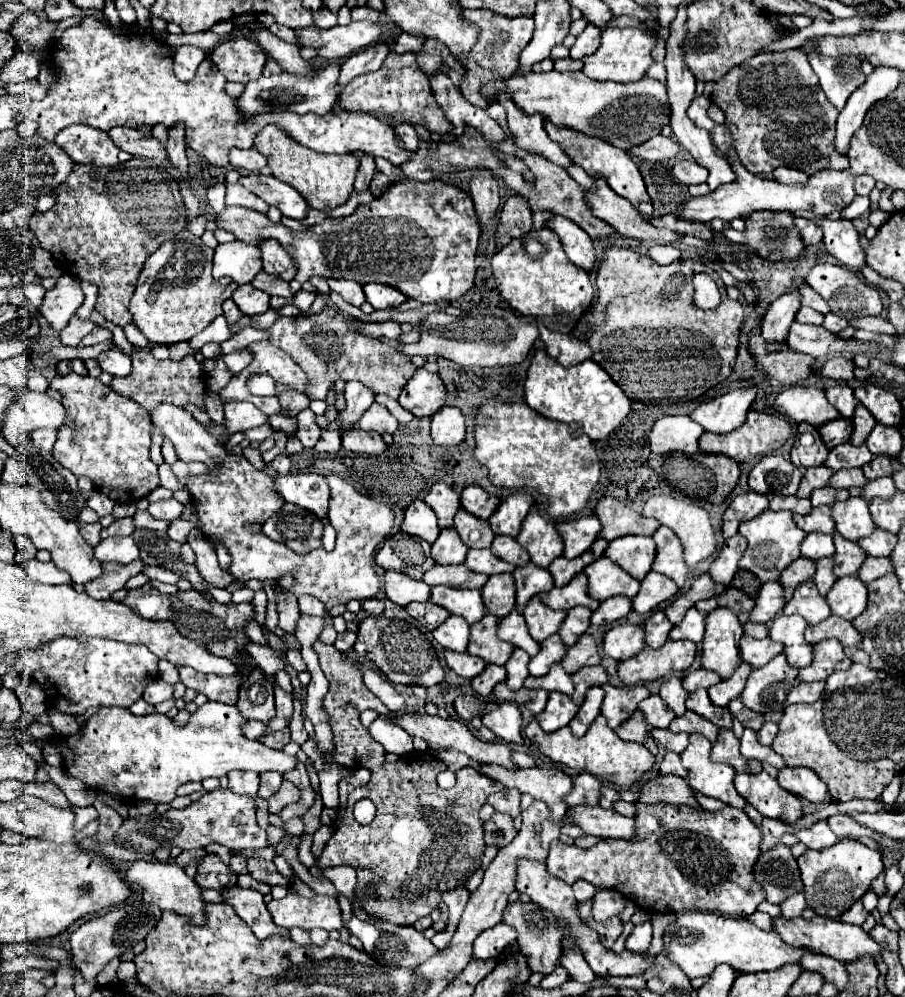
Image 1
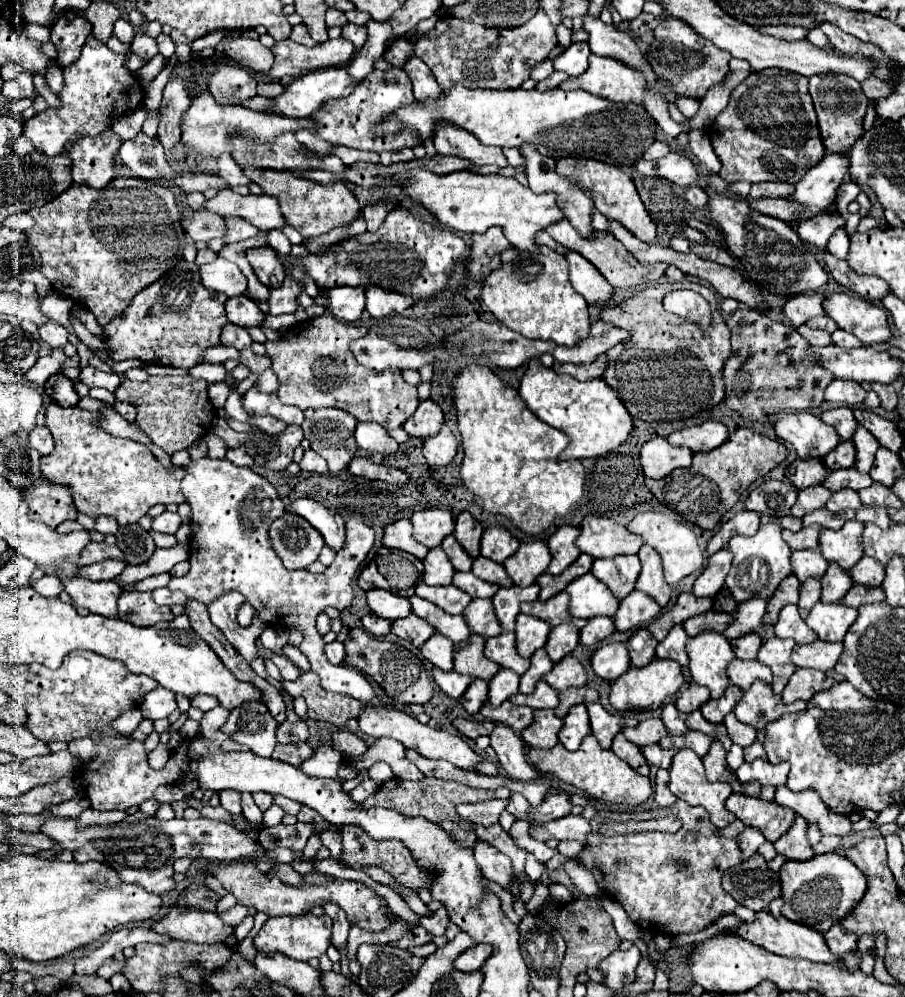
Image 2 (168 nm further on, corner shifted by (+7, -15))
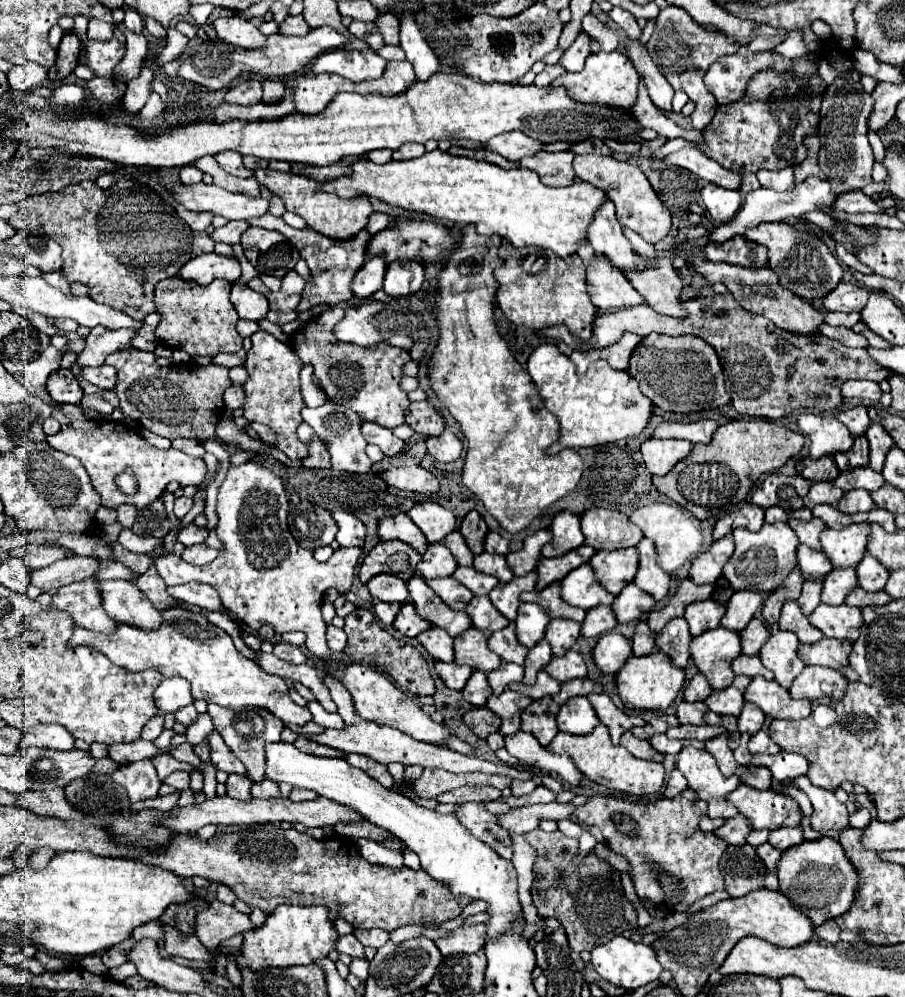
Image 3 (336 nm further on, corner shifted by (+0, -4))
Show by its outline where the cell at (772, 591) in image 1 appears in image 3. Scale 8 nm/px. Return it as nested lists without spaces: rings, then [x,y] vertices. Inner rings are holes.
[[[737,591],[727,603],[727,611],[721,619],[721,625],[731,631],[741,631],[753,619],[753,613],[761,605],[763,595],[755,591]]]

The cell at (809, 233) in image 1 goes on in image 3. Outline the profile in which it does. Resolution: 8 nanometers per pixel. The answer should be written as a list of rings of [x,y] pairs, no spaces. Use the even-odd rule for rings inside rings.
[[[851,191],[845,193],[845,197],[839,197],[833,203],[833,209],[845,211],[845,213],[885,213],[883,207],[879,207],[871,197],[867,197],[863,191]]]

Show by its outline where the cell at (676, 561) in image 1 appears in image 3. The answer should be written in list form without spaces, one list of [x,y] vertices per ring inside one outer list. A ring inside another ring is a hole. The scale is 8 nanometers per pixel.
[[[641,539],[641,543],[635,549],[639,553],[639,571],[633,583],[641,591],[655,597],[655,601],[661,601],[669,591],[671,577],[663,569],[659,569],[659,565],[655,563],[655,547],[651,545],[651,541]]]

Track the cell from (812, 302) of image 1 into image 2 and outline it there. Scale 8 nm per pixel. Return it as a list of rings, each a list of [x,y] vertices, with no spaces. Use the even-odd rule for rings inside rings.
[[[818,316],[818,318],[810,318],[806,322],[810,328],[820,328],[820,330],[826,330],[826,332],[834,332],[836,330],[836,322],[828,316]]]

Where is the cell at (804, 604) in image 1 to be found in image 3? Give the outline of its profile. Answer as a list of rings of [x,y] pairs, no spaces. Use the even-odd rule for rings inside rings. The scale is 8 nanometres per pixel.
[[[787,601],[783,605],[781,617],[779,617],[779,629],[795,633],[801,643],[815,643],[823,639],[823,633],[819,633],[819,629],[815,629],[801,613],[797,601]]]

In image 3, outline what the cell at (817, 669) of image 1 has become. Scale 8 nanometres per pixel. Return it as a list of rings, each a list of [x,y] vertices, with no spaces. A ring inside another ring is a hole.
[[[805,667],[799,677],[793,681],[789,693],[793,699],[821,699],[831,697],[835,701],[841,701],[847,689],[847,679],[833,669],[823,667]]]

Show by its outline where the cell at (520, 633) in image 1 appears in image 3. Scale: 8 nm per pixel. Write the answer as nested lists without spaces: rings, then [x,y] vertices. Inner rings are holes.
[[[511,621],[505,629],[501,631],[495,631],[491,637],[489,637],[489,647],[491,651],[495,651],[503,661],[511,661],[511,663],[517,663],[517,665],[523,665],[529,649],[523,647],[519,641],[517,641],[517,635],[515,635],[515,623]]]

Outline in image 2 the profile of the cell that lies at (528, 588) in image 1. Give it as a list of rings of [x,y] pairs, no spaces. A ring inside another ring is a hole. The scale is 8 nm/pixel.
[[[532,584],[532,586],[512,586],[512,588],[500,588],[494,596],[494,608],[496,608],[496,616],[502,624],[504,630],[514,630],[514,620],[520,614],[520,604],[524,602],[536,602],[540,594],[540,586]]]

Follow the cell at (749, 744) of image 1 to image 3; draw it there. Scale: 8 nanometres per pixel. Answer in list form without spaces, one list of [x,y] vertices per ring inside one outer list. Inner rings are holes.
[[[779,751],[777,755],[753,755],[751,765],[763,765],[773,773],[775,781],[795,779],[807,773],[809,761],[799,753]]]

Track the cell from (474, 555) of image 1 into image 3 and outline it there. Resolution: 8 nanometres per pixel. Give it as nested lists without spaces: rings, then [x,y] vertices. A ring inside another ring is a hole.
[[[457,567],[453,573],[453,579],[465,585],[473,595],[489,595],[489,591],[499,583],[495,577],[483,575],[473,567]]]

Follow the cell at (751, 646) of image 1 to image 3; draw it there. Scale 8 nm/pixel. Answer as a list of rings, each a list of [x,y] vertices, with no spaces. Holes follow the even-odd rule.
[[[739,655],[733,659],[731,669],[735,671],[735,675],[747,675],[747,677],[757,677],[763,675],[765,679],[773,679],[773,673],[769,669],[763,667],[763,663],[759,661],[759,657],[747,657],[747,655]]]

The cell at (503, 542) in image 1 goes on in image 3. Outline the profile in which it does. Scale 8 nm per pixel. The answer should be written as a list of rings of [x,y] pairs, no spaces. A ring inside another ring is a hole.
[[[483,551],[481,555],[475,557],[473,561],[473,567],[481,573],[487,573],[487,575],[493,575],[497,577],[501,583],[507,583],[513,579],[513,573],[511,569],[507,567],[507,561],[503,555],[495,555],[495,553],[487,553]]]

